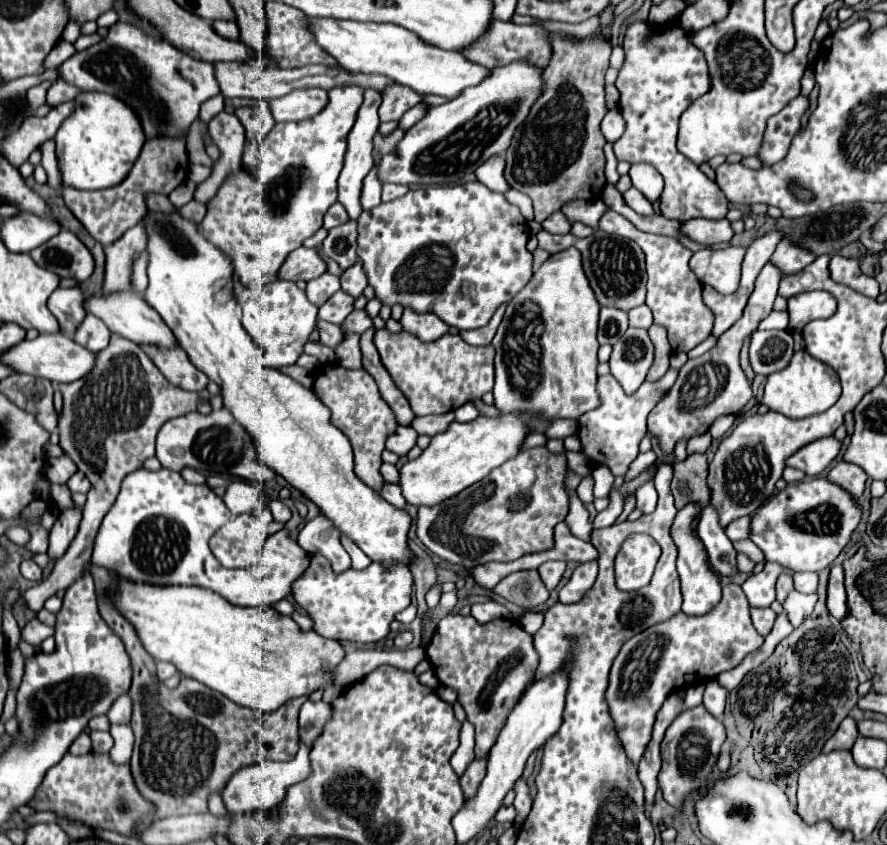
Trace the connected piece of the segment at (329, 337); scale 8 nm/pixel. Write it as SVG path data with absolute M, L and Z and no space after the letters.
M319 320L319 342L323 344L323 346L329 346L329 348L337 348L339 344L341 344L341 340L343 340L343 334L341 334L341 328L339 326L335 326L335 324L329 324L329 322L323 322L323 320Z

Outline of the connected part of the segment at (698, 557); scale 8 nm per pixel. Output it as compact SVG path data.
M687 504L687 508L677 512L677 518L671 526L671 536L677 542L679 548L679 558L677 558L677 572L681 578L681 592L683 592L683 612L689 616L703 616L709 614L721 600L721 586L717 576L709 570L709 558L707 552L703 548L703 542L697 540L691 532L691 522L697 514L697 506L695 504Z

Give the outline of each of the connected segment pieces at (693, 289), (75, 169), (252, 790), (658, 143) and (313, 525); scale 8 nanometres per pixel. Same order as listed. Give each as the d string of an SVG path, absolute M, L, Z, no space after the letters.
M609 210L601 222L599 228L605 232L621 234L625 238L631 238L647 258L647 306L653 312L655 324L661 324L669 332L669 342L675 352L689 352L697 344L701 344L713 330L713 312L705 306L703 296L701 296L701 282L689 268L689 258L691 252L683 248L675 238L669 236L657 236L657 234L647 234L637 230L627 218L619 216L617 212Z
M83 92L81 98L75 100L81 102L81 106L55 134L61 184L75 190L113 188L125 180L145 144L141 126L137 126L137 120L127 106L121 106L117 98L109 98L107 94Z
M301 744L297 756L289 762L259 762L259 764L251 764L245 766L241 770L237 770L237 774L233 774L225 794L223 794L223 802L229 810L229 814L249 814L249 812L271 812L275 810L283 798L287 796L287 788L293 784L299 784L303 780L307 780L311 776L311 762L309 762L309 750L305 748L305 744Z
M641 20L627 26L623 50L625 62L619 70L615 86L619 90L619 110L627 122L627 130L613 144L617 160L625 160L629 164L647 162L663 176L665 190L661 194L661 214L665 218L725 218L729 202L723 190L675 146L681 112L711 86L703 52L689 42L689 32L679 22L667 28L651 30L651 24Z
M323 514L315 516L305 524L305 528L299 532L297 542L301 544L303 550L329 558L333 570L337 572L351 568L351 558L339 542L337 526L329 522L329 518Z

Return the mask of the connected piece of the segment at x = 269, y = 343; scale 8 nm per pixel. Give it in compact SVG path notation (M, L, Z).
M275 280L253 294L243 306L243 328L263 350L265 366L283 368L297 362L303 354L303 346L309 340L309 334L315 330L317 322L317 306L311 304L303 290L299 290L293 282Z

